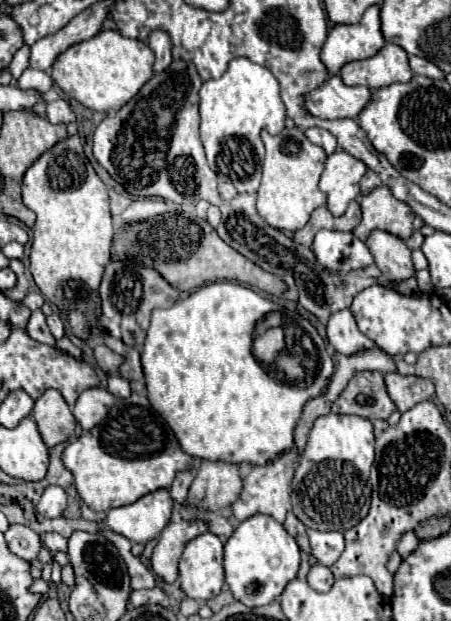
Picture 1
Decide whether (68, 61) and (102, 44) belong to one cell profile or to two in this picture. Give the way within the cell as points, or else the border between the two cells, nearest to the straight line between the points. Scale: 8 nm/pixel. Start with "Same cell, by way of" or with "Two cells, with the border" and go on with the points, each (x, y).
Same cell, by way of (71, 60)

